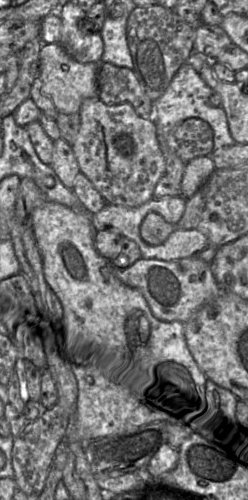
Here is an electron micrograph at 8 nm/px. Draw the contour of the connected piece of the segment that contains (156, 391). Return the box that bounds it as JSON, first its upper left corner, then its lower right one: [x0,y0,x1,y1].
[32,201,205,444]

